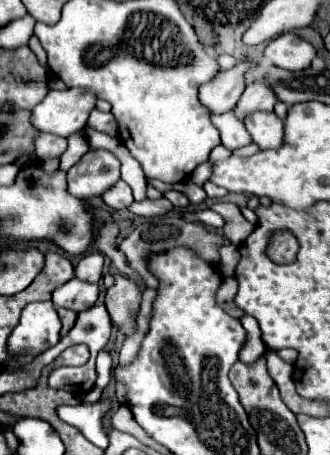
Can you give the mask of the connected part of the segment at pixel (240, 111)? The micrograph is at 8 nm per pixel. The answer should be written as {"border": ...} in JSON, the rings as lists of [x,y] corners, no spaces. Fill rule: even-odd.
{"border":[[[254,82],[250,86],[246,86],[246,90],[242,92],[242,98],[238,100],[238,106],[234,106],[234,114],[240,118],[240,122],[244,122],[246,114],[254,112],[254,110],[274,110],[276,98],[272,94],[272,90],[268,86],[264,86],[262,82]]]}

